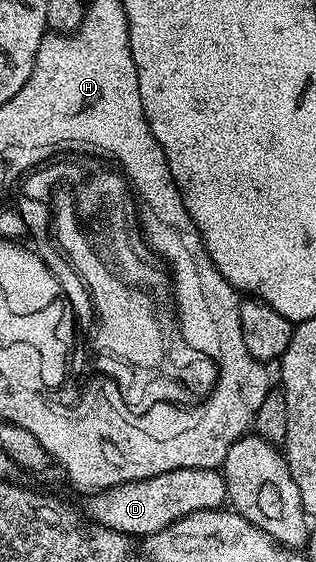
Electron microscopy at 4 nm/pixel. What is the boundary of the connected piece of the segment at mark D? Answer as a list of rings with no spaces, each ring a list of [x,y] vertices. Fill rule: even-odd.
[[[211,467],[171,469],[150,479],[140,479],[138,483],[120,483],[117,487],[92,492],[88,497],[83,503],[85,514],[99,521],[99,525],[107,525],[130,537],[158,533],[181,518],[196,515],[200,510],[224,508],[227,503],[225,476]]]

